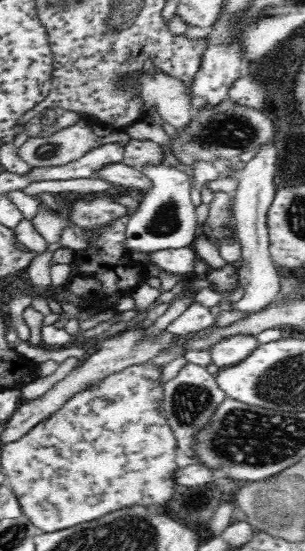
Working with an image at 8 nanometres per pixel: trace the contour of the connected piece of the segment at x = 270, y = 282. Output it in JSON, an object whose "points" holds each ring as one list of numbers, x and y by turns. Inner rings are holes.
{"points":[[271,143,264,144,260,152,247,162,245,170,237,175,239,187,235,192,234,219,237,221,236,237,241,247,243,267,238,270,238,282,243,285,245,294,240,301,232,304,220,303,219,310,235,309,243,313,257,313,277,300,281,290,281,273,278,272,269,255,269,234,267,212,276,192,273,182,278,161,277,149]]}

